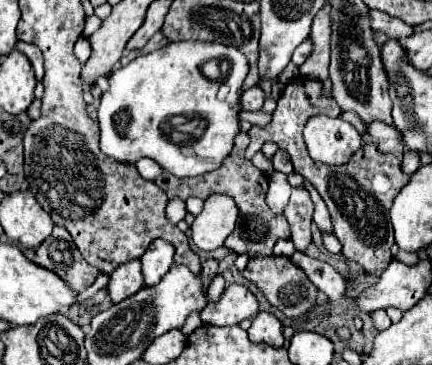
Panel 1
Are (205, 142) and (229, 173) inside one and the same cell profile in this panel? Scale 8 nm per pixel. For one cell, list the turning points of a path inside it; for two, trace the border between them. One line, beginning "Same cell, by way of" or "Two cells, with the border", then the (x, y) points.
Two cells, with the border (162, 170), (172, 173), (175, 177), (182, 180), (213, 172), (215, 169), (221, 168), (225, 159), (232, 153), (234, 142), (241, 131)

